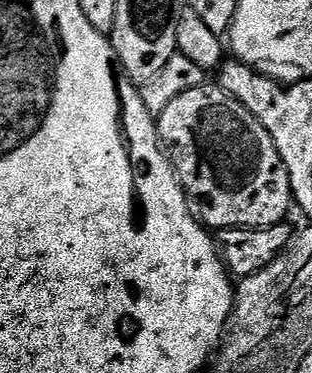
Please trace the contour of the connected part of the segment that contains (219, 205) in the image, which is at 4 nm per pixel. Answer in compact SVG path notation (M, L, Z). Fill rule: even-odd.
M213 82L179 94L165 110L156 117L157 138L161 141L181 189L189 203L191 214L210 230L223 228L266 228L282 223L289 208L294 207L291 178L271 134L231 94L224 92Z

